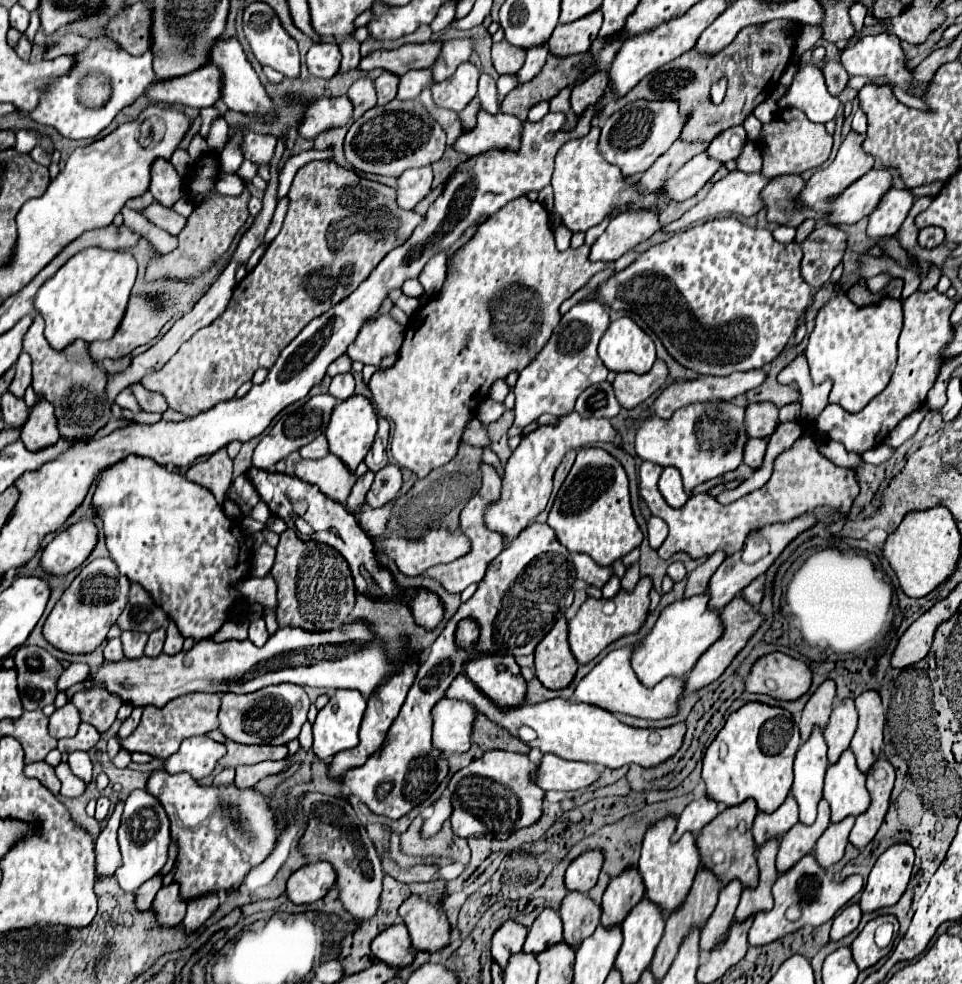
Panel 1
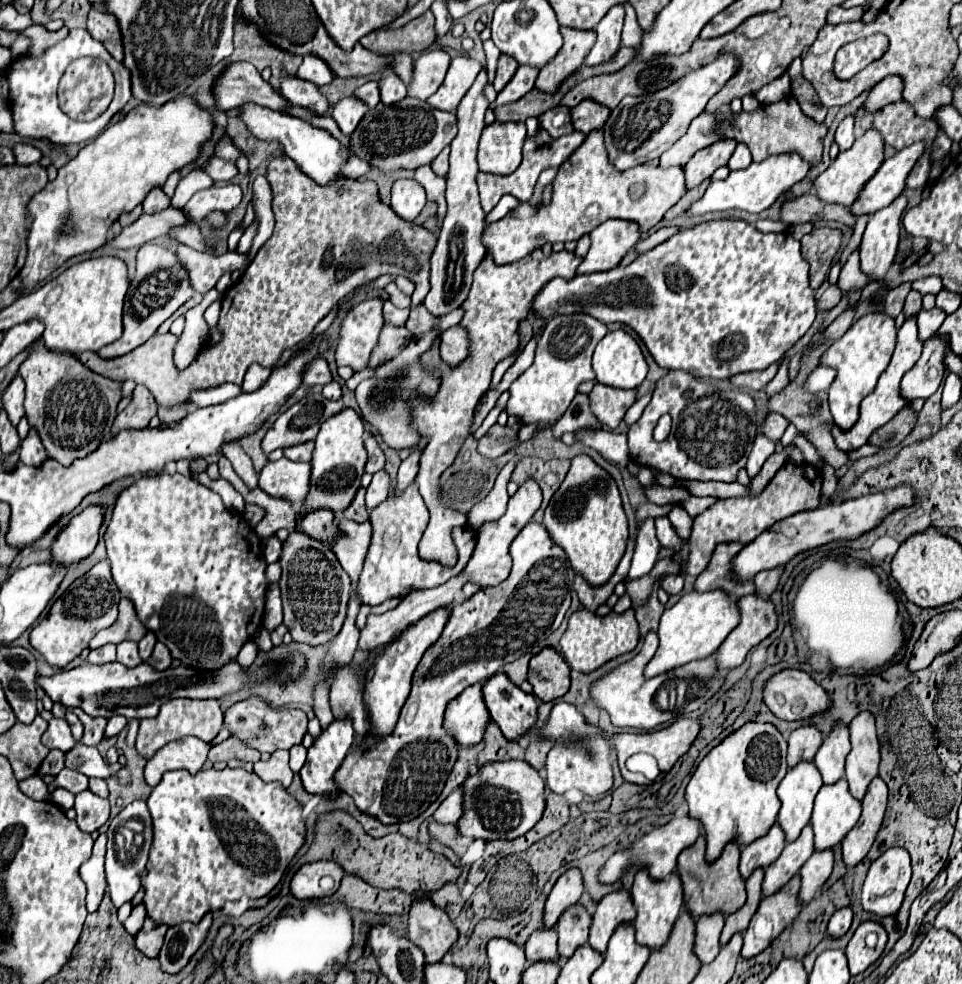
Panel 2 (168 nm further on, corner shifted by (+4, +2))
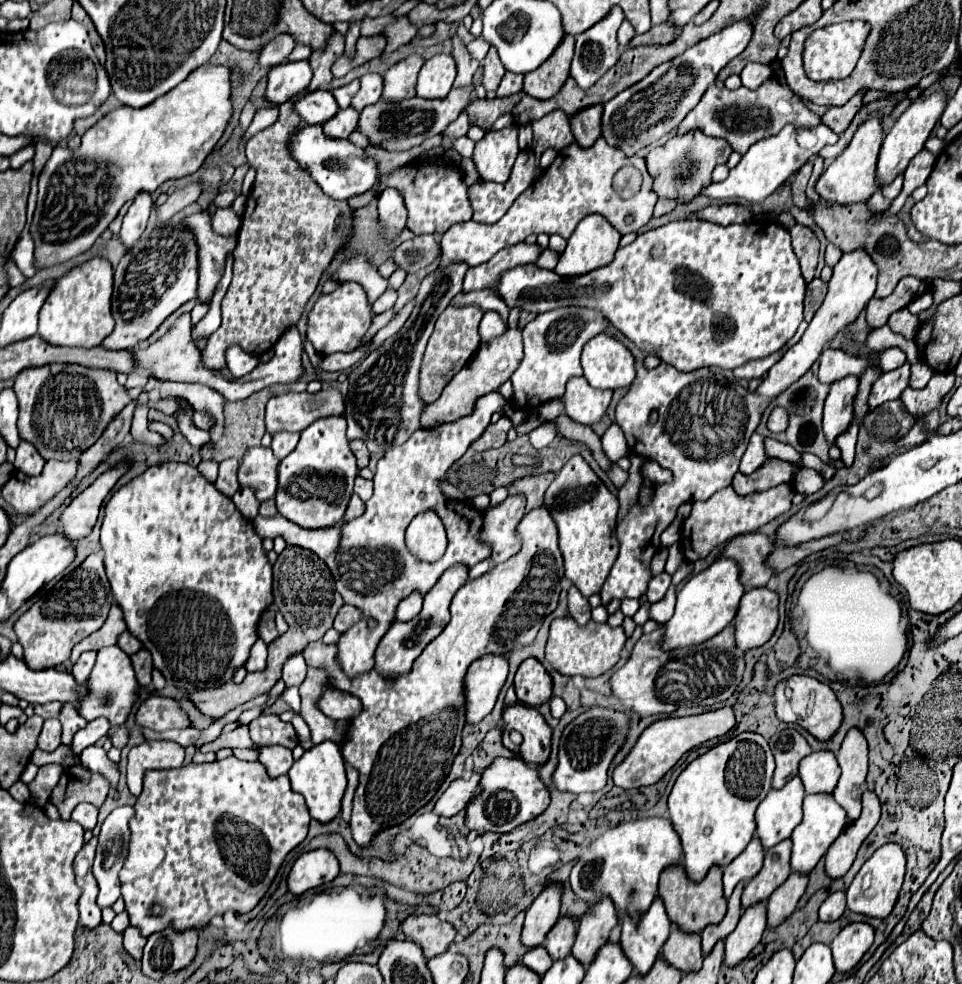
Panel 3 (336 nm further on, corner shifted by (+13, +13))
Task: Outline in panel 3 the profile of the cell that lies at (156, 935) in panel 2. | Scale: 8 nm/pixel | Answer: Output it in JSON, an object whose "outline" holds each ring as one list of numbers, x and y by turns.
{"outline":[[128,927,122,933,122,937,124,937,124,949,130,953,130,957,140,959,142,957,142,949,146,945,146,937,142,937,136,927]]}

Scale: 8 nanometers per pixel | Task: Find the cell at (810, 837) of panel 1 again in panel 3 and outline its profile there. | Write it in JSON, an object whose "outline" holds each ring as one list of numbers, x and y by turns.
{"outline":[[790,839,778,843,776,847,766,851,762,871,746,883,742,893,742,909,756,905,760,901,768,901,768,897,788,879,790,875]]}

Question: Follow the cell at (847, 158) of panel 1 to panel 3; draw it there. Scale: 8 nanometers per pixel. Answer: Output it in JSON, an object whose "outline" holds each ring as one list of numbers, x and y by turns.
{"outline":[[870,117,864,121,850,145,832,161,832,165,820,175,816,183,816,191,820,199,826,205,850,205,850,203,864,203,872,197,872,193,878,189,876,181,876,161,878,151,882,145,882,123,878,117]]}

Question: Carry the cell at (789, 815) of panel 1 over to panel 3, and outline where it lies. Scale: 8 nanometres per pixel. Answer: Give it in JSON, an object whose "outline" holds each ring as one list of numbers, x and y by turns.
{"outline":[[754,837,750,845,724,869,724,897,728,899,738,883,756,877,756,873,762,869,762,861,764,861,764,849,758,837]]}

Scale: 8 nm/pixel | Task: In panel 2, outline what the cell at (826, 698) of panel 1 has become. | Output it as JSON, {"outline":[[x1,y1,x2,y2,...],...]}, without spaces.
{"outline":[[805,724,805,726,799,726,797,730,793,730,787,742,789,742,787,762,791,768,799,760,813,760,817,748,823,742,823,734,815,724]]}

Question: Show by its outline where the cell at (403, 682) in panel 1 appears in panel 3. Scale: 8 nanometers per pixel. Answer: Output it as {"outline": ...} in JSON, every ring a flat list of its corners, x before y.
{"outline":[[454,565,452,569,446,569,446,573,440,577,440,581,432,587,432,591,428,595,424,595,424,607,420,611,418,617,414,617,408,623,394,623,388,633,382,637,378,651,376,651,376,669,384,675,400,675,400,673,408,673,414,659,424,651,424,647,436,639,442,629,448,625,450,621,450,601,454,597,454,593,468,581,468,569,464,569,464,565]]}

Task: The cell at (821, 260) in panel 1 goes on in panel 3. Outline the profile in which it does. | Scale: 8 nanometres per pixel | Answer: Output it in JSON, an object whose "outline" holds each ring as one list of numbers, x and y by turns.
{"outline":[[794,225,790,229,792,235,792,247,794,253,800,261,800,269,802,269,802,277,806,283,810,283,814,279,816,273,816,263,818,263,818,239,816,235,804,227,804,225]]}

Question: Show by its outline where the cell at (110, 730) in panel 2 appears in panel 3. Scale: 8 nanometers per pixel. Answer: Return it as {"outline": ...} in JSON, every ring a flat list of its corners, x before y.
{"outline":[[96,719,96,721,88,723,84,729,80,729,80,731,74,735,74,739,72,739,72,743,70,743,72,753,74,753,74,755,80,755,86,747,94,745,100,737,104,737,104,735,108,733,108,729,110,729,110,725,108,725,106,719]]}

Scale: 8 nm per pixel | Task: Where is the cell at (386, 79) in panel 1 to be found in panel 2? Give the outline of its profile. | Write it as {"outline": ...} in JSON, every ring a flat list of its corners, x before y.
{"outline":[[367,82,363,86,357,88,355,92,357,98,361,98,369,108,375,108,377,102,381,100,381,94,379,94,379,82]]}

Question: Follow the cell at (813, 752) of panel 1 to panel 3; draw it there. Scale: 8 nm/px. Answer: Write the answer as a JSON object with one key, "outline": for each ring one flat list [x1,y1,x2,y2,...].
{"outline":[[800,777,788,781,782,789,772,789,756,809,756,837,764,849,788,839,802,821,804,787]]}

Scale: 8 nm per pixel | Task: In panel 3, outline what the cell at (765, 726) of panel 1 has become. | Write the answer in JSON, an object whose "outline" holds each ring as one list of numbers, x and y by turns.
{"outline":[[740,733,720,743,680,773,668,797,668,811,682,843,684,871,690,881,700,883,714,865,724,869,750,843,756,829,756,805,772,789,772,773,770,745,758,733]]}

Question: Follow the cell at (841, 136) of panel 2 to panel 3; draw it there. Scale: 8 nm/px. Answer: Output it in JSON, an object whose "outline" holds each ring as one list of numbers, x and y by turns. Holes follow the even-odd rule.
{"outline":[[786,125,778,135,768,137,766,141,754,143,742,161,730,169,730,175,722,183,712,183,710,187,702,189,702,195,710,199,726,199,726,197,742,197,746,201,764,201,772,195,794,171,798,171,812,155,816,155,822,147,834,145,838,135,832,133,826,125,818,125,816,129,799,129,796,133,794,125],[818,137,818,138,817,138],[796,140,798,143,796,143]]}

